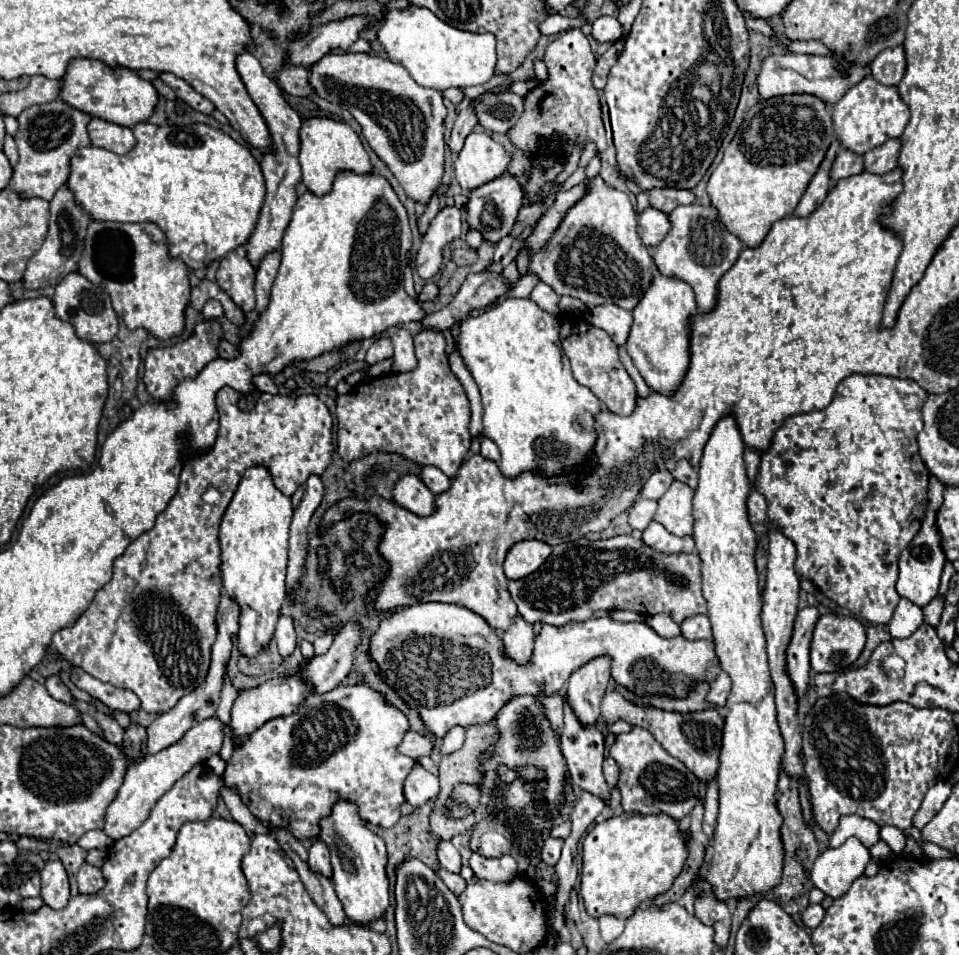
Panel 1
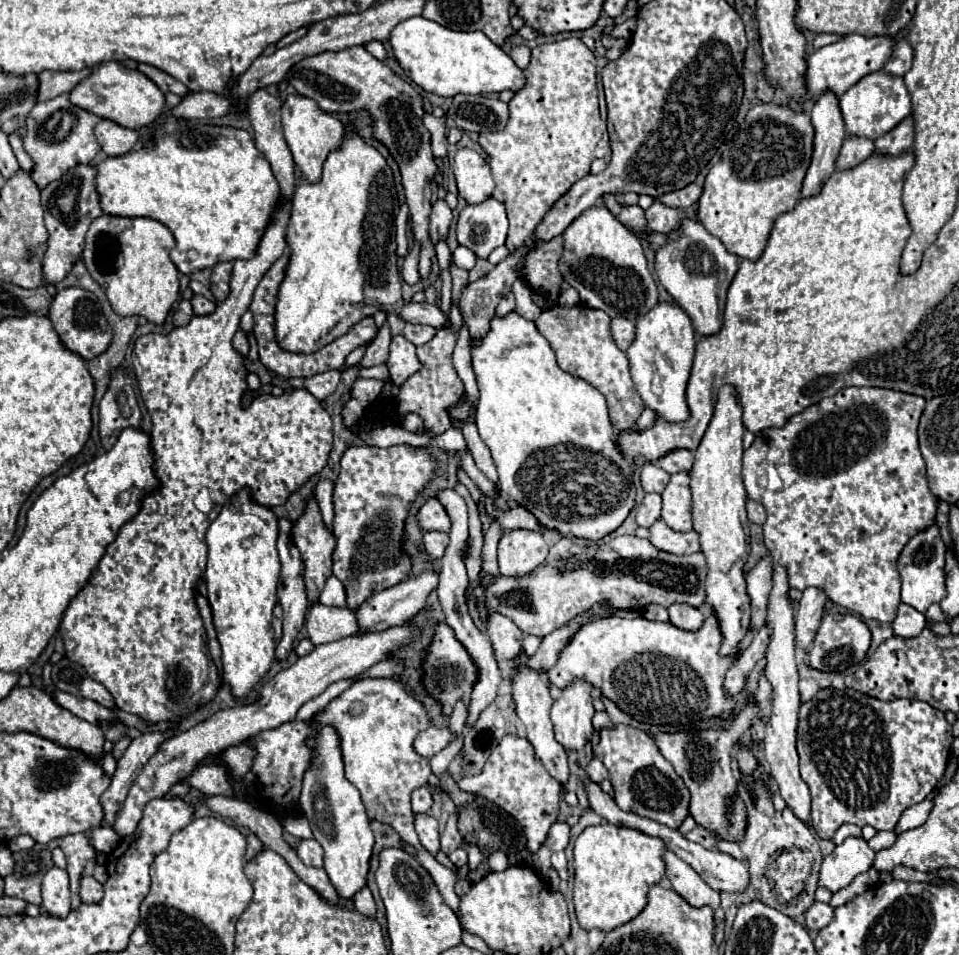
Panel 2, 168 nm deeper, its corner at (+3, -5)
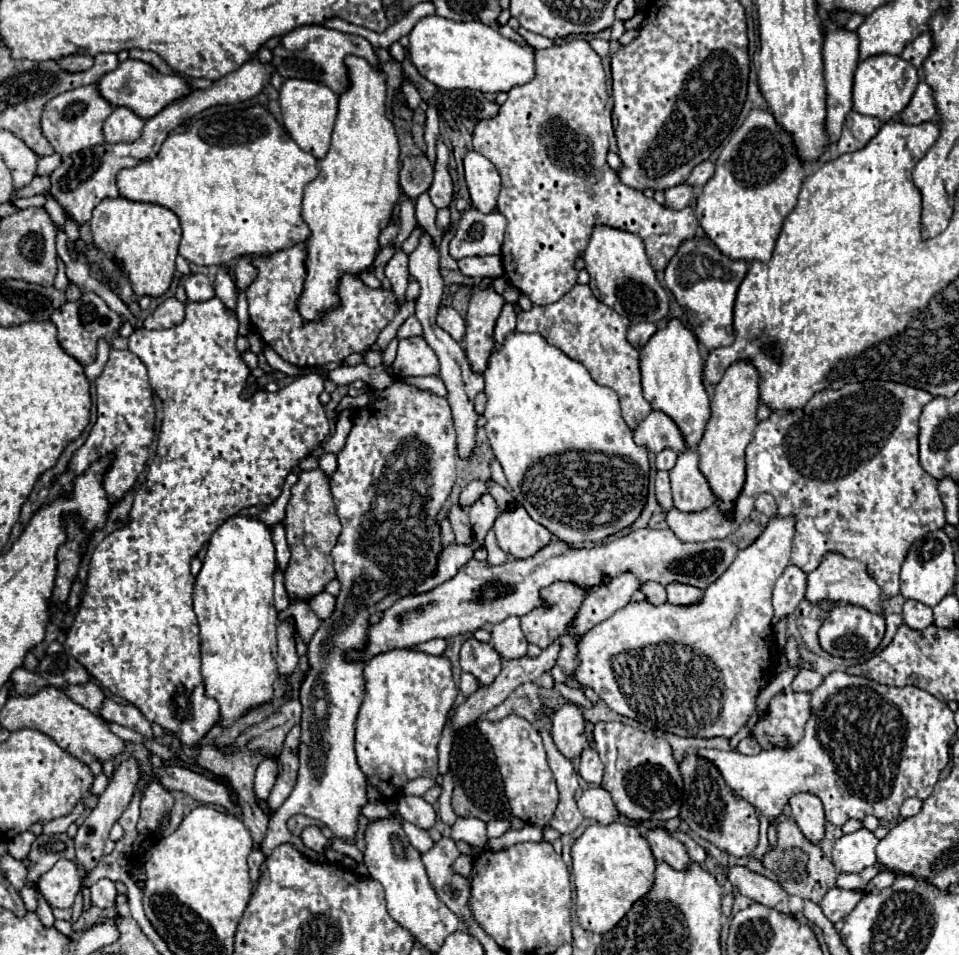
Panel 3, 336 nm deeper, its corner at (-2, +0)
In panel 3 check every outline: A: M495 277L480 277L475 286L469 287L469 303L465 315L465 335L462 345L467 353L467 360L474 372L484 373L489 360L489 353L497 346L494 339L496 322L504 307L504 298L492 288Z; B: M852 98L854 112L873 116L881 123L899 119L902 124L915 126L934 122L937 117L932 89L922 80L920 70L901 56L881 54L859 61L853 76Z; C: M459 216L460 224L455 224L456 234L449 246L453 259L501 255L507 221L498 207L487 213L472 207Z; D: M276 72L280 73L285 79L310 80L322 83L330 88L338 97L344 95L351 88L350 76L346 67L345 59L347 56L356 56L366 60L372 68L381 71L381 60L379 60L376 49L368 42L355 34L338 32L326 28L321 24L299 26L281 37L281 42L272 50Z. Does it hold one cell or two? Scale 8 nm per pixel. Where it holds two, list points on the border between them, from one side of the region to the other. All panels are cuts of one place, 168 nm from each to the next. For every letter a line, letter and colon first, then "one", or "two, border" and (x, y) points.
A: one
B: two, border (922, 80), (917, 84), (909, 102), (898, 115), (899, 118)
C: one
D: one

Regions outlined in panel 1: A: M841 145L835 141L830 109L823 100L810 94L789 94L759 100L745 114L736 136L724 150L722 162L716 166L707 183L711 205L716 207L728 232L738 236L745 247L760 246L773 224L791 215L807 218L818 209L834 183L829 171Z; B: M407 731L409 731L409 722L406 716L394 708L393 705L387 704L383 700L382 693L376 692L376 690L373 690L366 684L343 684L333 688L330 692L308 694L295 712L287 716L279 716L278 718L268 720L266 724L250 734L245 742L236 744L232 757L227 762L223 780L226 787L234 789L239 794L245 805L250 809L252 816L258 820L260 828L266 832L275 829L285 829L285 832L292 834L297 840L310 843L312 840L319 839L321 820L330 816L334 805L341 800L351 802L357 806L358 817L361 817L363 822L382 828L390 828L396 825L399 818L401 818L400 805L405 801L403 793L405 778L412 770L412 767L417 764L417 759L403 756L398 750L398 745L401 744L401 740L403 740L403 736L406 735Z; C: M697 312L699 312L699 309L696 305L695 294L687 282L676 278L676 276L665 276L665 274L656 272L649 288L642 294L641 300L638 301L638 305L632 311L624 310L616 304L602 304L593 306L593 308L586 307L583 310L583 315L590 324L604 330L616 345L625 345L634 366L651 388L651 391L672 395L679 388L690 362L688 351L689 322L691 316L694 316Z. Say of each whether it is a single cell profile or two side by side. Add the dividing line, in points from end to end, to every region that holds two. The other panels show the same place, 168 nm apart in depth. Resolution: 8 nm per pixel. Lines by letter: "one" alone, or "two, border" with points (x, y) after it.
A: two, border (834, 140), (827, 149), (819, 168), (802, 193), (799, 202), (792, 212), (793, 214)
B: one
C: two, border (631, 311), (632, 322), (625, 345)

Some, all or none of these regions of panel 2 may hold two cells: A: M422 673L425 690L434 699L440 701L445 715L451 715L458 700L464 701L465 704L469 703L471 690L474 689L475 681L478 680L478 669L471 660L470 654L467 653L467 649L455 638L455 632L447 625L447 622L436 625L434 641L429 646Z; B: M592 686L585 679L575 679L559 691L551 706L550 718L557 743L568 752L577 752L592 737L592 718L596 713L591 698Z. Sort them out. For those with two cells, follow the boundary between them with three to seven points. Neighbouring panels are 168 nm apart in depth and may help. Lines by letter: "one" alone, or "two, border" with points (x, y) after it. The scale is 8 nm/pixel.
A: one
B: one

